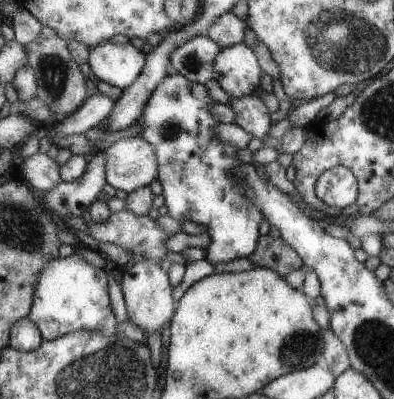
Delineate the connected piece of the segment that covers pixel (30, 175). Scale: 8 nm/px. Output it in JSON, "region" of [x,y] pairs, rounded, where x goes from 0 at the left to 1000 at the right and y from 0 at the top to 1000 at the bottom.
{"region":[[[84,386],[63,396],[48,419],[58,446],[94,476],[129,481],[129,471],[160,456],[155,419],[119,386]]]}

